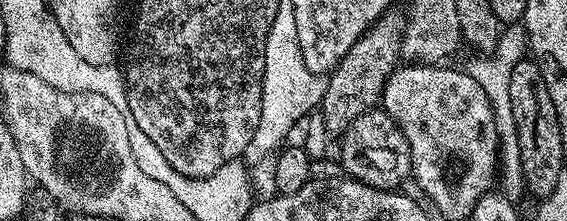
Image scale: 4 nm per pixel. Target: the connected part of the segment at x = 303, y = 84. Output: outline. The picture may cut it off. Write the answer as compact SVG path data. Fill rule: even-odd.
M279 17L275 20L268 31L264 47L264 79L259 125L245 150L244 162L252 167L278 150L296 123L309 111L314 112L320 106L327 85L328 80L324 76L316 75L306 69L293 18Z

